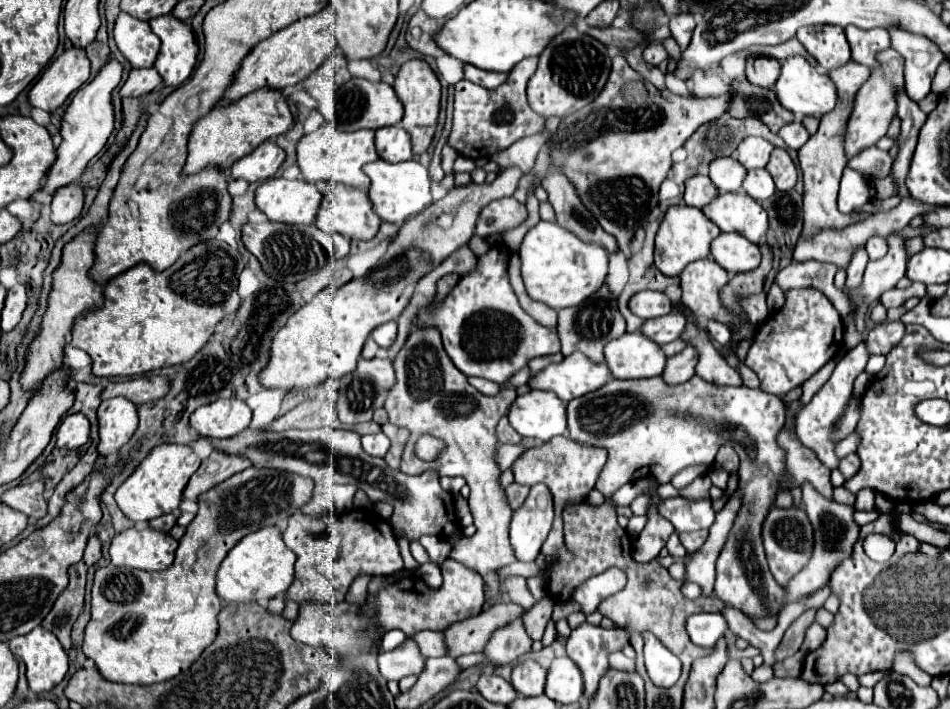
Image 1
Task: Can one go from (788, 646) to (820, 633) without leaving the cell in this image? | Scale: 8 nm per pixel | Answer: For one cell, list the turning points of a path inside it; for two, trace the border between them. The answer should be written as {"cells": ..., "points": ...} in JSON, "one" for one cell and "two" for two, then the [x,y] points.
{"cells":"two","points":[[802,649],[802,644],[804,643],[804,638],[807,629],[815,622]]}

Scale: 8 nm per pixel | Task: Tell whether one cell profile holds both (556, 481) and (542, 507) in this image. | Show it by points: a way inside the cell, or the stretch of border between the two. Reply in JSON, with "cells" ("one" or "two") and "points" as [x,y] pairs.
{"cells":"two","points":[[530,488],[538,486],[538,484],[547,486],[552,495],[552,502],[554,502],[552,529],[543,543],[541,552]]}

